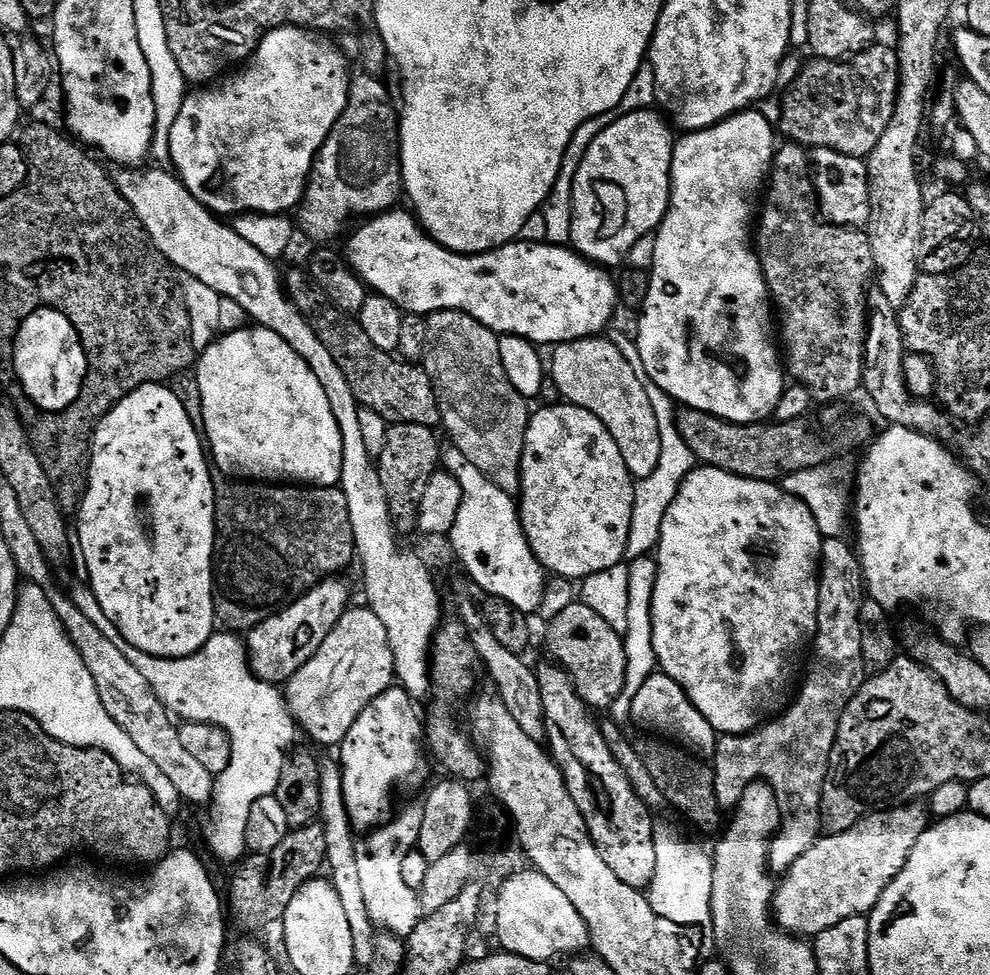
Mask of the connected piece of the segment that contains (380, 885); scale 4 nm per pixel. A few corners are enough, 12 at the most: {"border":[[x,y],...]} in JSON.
{"border":[[424,805],[356,845],[358,882],[375,925],[401,938],[424,915],[404,883]]}

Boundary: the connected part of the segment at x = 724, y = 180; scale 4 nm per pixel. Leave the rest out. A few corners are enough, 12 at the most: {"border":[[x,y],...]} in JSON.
{"border":[[760,110],[689,132],[638,364],[677,405],[775,413],[786,368],[752,199]]}

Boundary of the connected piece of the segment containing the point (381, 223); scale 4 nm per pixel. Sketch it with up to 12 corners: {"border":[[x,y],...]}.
{"border":[[411,211],[346,259],[425,318],[465,312],[537,346],[596,338],[616,282],[563,244],[466,256]]}

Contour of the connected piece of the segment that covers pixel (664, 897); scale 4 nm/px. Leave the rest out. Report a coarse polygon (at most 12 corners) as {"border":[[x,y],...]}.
{"border":[[654,828],[654,914],[711,925],[712,856]]}

